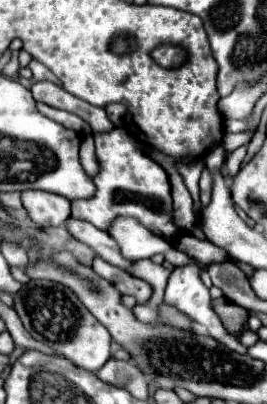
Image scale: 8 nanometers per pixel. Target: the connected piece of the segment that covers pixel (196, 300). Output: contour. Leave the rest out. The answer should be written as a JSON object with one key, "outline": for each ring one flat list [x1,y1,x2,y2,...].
{"outline":[[196,263,176,267,168,277,164,301,178,307,182,313,190,315,196,323,200,323,208,331,210,337,214,337,228,349,246,353,246,347,242,347,236,337,226,333,218,315,212,311,210,307,212,297,208,293,208,287,200,281,200,271,202,267]]}

